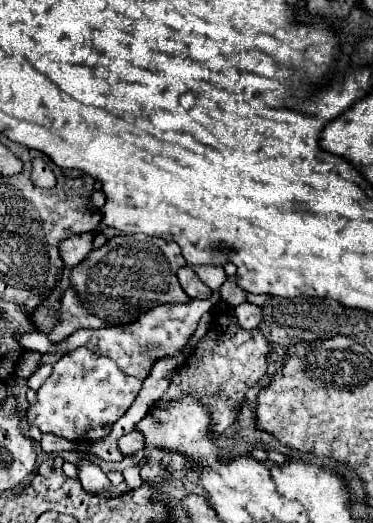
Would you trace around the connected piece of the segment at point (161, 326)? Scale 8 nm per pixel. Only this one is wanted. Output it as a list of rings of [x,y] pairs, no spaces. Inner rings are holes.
[[[214,291],[211,298],[205,300],[189,300],[187,304],[163,304],[163,306],[155,306],[149,312],[141,314],[141,320],[133,322],[133,324],[125,324],[119,328],[99,328],[99,330],[77,330],[75,334],[71,334],[69,338],[65,338],[63,342],[55,344],[47,338],[47,334],[25,334],[25,344],[45,344],[45,354],[65,354],[71,352],[79,346],[87,346],[87,348],[103,348],[105,356],[109,356],[125,374],[135,376],[139,380],[145,380],[145,376],[149,374],[151,366],[155,360],[163,358],[163,356],[171,356],[177,350],[181,350],[189,336],[195,332],[199,320],[203,314],[207,314],[213,306],[220,302],[221,296],[218,291]]]

